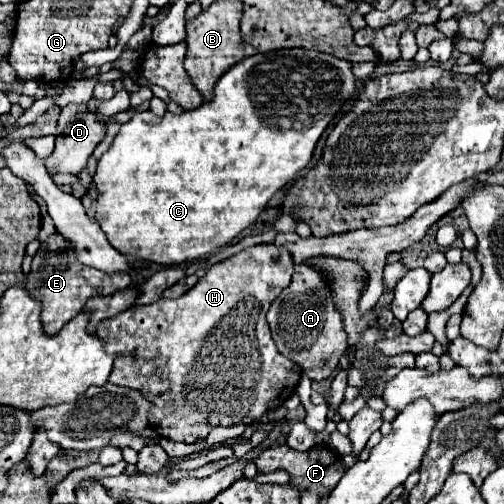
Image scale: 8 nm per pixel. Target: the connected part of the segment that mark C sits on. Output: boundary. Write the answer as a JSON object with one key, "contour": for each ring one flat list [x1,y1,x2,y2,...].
{"contour":[[279,49,271,53,257,53,253,57,243,59,239,65,231,67,215,85,215,97,209,103,203,103,201,107,193,111,185,111,181,115,173,115,167,111,163,117,158,117,152,111,147,110,139,113,133,111,133,119,129,123,121,125,121,131,117,133,111,149,101,157,97,163,97,171,93,175,93,183,97,187,97,201,93,205,93,213,101,229,105,231,109,243,123,255,131,255,137,259,153,261,159,265,179,265,185,261,199,259,207,253,213,253,215,249,227,245,231,239,235,239,243,229,255,223,267,201,281,191,293,177,307,167,307,163,313,157,313,149,329,125,329,121,339,113,341,105,353,95,355,91,355,75,351,71,351,63,337,59,327,53,315,53,315,51,305,51,305,49]]}

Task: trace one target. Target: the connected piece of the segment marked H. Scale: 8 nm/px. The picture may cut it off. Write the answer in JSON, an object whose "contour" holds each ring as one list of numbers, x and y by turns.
{"contour":[[255,245,255,247,249,247,249,249,243,249,241,253,213,265,205,277,191,289,187,291,185,295,177,297,177,299,159,299,151,305,135,305,111,319,105,319,103,323,97,325,95,329,95,335,99,339,103,339,107,351,115,353,115,363,113,363,113,371,109,375,109,383,115,383,115,385,123,385,123,387,129,387,129,389,137,389,137,391,143,391,147,395,147,399,151,399,151,411,149,411,149,427,159,433,161,437,165,439,171,439,171,441,181,441,181,443,199,443,203,441,207,435,209,435,209,425,211,427,231,427,231,425,251,425,251,423,257,423,259,417,263,417,267,411,271,409,277,409,279,405,283,405,293,393,295,393,295,387,301,379,301,367,297,367,295,363,291,363,287,357,281,357,275,343,271,341,271,331,267,327,267,321,265,321,265,315,269,311,269,305,279,297,279,293,291,283,291,275,293,275,293,261,291,261,291,255,285,247,277,247,277,245]]}

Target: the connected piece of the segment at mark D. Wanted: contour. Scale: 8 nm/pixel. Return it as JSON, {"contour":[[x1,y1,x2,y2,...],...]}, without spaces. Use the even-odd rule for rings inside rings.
{"contour":[[75,103,65,105,61,109,61,117,59,117,59,125,57,125,55,151,45,159,49,175,53,175,53,173,77,175,85,167,87,159,93,155,95,147,103,141,105,133,107,133,107,125,99,119,97,111,87,111,85,103,81,103,81,105,75,105]]}

